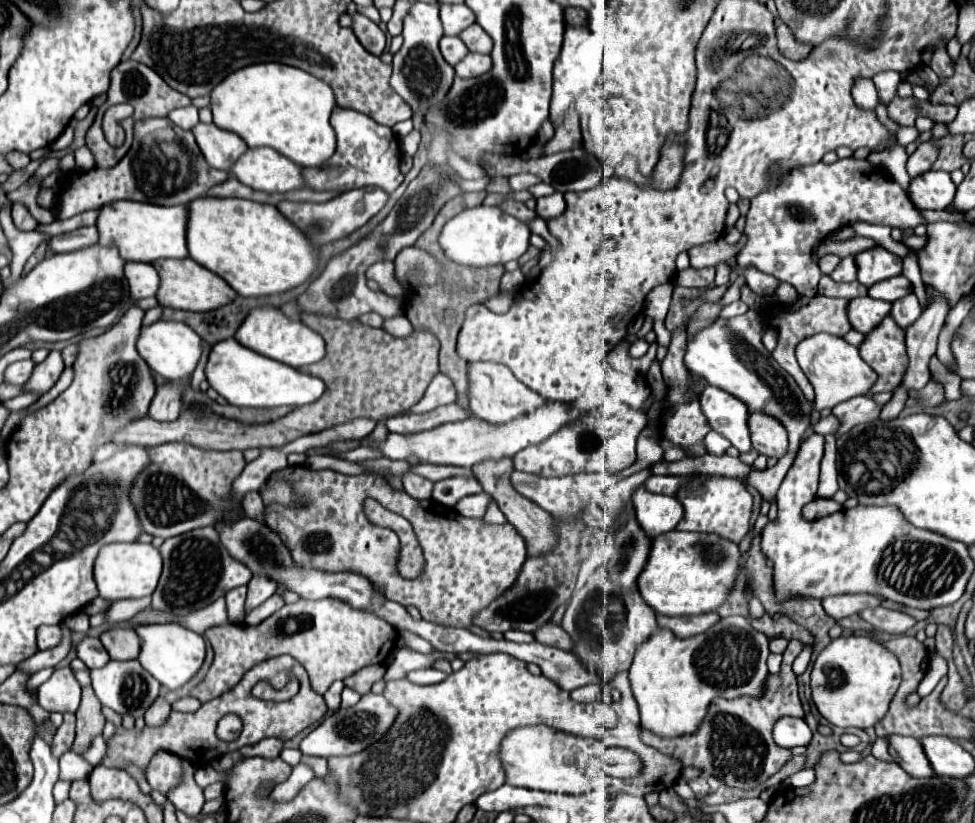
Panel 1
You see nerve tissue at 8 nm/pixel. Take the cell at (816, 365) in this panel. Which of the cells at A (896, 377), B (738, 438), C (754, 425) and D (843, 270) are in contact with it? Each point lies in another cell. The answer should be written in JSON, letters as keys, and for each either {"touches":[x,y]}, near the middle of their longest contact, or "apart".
{"A":{"touches":[870,369]},"B":"apart","C":"apart","D":"apart"}

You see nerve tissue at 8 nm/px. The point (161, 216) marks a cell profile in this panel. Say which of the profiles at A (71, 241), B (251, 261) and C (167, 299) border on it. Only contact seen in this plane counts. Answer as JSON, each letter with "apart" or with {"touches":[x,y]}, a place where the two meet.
{"A":{"touches":[97,234]},"B":{"touches":[185,231]},"C":{"touches":[169,258]}}

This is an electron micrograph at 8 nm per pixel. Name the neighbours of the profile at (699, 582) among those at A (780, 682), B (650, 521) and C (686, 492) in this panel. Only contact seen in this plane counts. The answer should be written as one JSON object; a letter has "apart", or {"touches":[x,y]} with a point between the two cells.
{"A":"apart","B":{"touches":[662,534]},"C":{"touches":[706,533]}}

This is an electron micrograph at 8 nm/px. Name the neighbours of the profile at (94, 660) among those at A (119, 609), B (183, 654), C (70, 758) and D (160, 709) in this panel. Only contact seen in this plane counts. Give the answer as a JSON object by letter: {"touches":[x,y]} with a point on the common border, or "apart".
{"A":"apart","B":"apart","C":"apart","D":"apart"}

